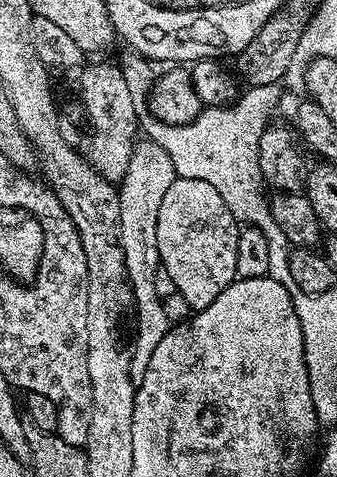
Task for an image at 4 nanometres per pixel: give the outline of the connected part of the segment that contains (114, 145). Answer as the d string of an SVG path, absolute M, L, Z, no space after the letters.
M107 62L89 67L79 78L79 90L83 93L83 106L87 109L92 130L91 147L85 150L85 157L102 178L119 184L129 168L130 156L137 141L138 118L134 114L133 92L129 90L129 84L125 84L122 69Z

